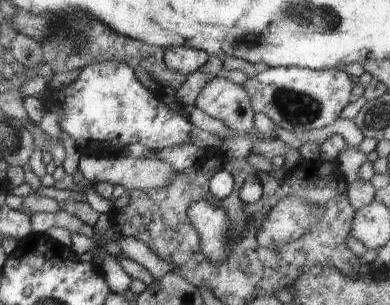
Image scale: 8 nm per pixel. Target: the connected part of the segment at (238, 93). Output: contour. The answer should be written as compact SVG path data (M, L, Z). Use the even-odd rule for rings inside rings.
M212 78L203 85L193 105L231 130L255 133L251 101L245 89L224 78Z

